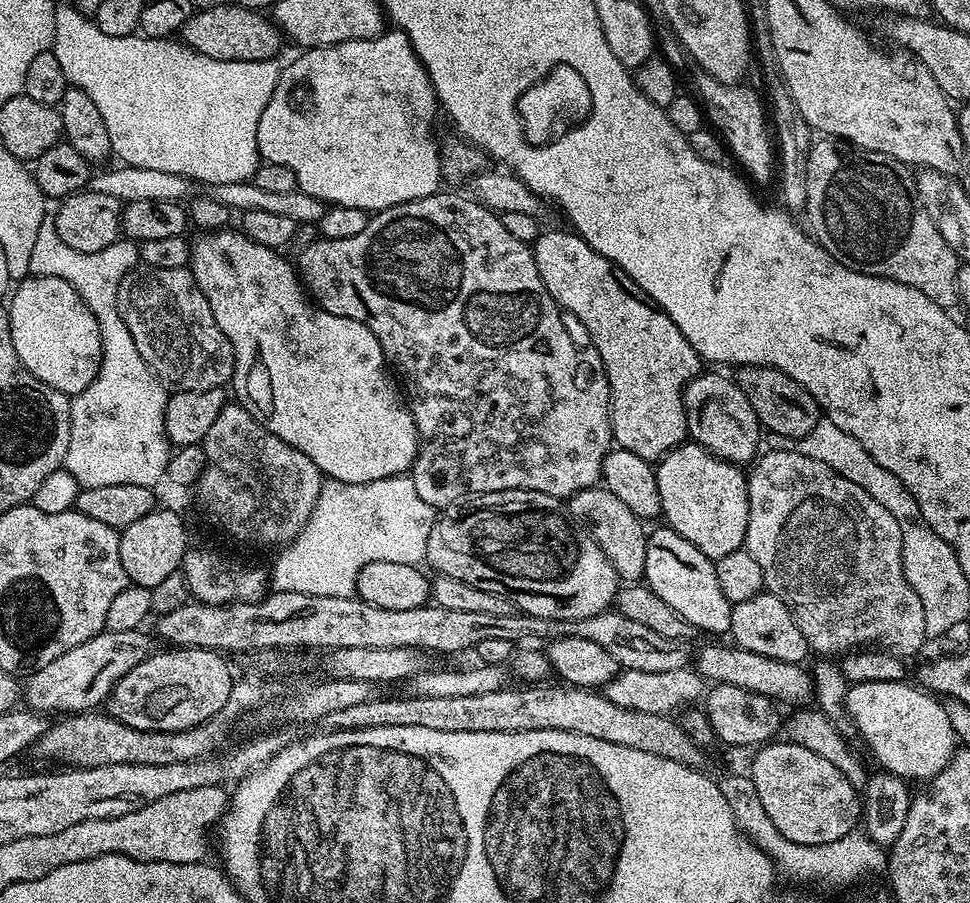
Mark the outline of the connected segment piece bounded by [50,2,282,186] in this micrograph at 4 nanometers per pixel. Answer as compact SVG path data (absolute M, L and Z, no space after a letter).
M57 3L50 51L57 56L67 83L86 90L98 105L110 133L112 156L120 159L117 161L133 168L178 174L190 182L201 180L205 186L251 181L262 163L256 145L258 118L262 118L282 71L275 59L215 60L172 38L150 40L143 34L114 38L114 34L102 34L95 19L68 4Z

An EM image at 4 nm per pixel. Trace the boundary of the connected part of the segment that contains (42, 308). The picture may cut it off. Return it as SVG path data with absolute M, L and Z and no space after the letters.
M33 276L25 278L15 285L11 293L12 305L6 308L8 321L12 327L12 341L14 350L21 362L46 382L54 390L63 392L71 398L77 396L90 382L94 382L96 369L100 362L100 331L94 314L82 302L82 298L62 278L53 276Z

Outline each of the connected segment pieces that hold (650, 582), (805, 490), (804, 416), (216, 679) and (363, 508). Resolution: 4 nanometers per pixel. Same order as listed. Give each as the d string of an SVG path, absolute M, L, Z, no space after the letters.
M661 526L647 533L648 541L646 542L646 550L644 551L644 575L643 583L653 592L658 594L658 598L662 598L662 602L667 602L673 610L678 610L678 614L682 614L682 618L686 618L686 622L690 622L693 629L704 632L724 632L730 629L730 618L732 617L732 603L726 598L726 594L722 594L722 586L718 586L718 574L716 566L712 559L706 554L702 554L702 550L698 550L698 546L694 546L690 542L686 542L686 538L679 536L673 528Z
M768 450L751 465L747 473L748 481L748 529L744 539L744 548L762 566L762 578L767 591L776 596L792 611L792 616L796 619L798 630L806 638L809 649L816 654L836 654L832 652L851 653L853 650L864 650L871 646L876 650L883 650L892 653L899 658L912 656L920 647L924 640L929 639L926 630L926 614L922 614L922 602L918 602L918 594L906 582L906 574L902 570L902 530L898 530L898 522L894 522L894 514L886 510L886 506L878 506L862 486L854 486L846 478L842 478L830 466L818 462L814 458L806 458L806 454L795 450Z
M740 366L735 369L736 384L746 394L746 402L754 406L754 414L760 419L761 429L773 436L782 436L785 441L801 440L822 418L822 410L816 399L809 394L794 378L782 374L777 368L749 368Z
M169 647L168 652L153 651L130 674L112 687L106 701L106 712L126 726L143 732L181 732L204 724L230 698L234 675L219 652L205 648Z
M401 474L374 482L366 482L365 484L347 484L341 480L325 479L320 485L318 500L306 522L306 526L302 526L302 530L296 535L296 539L281 551L284 553L273 562L272 568L270 567L271 587L277 592L297 592L298 594L318 594L319 596L353 595L356 590L356 579L362 570L362 566L366 566L370 562L402 562L403 564L419 565L426 557L426 542L430 538L433 519L434 510L426 502L422 502L422 498L418 498L418 490L414 490L411 475Z

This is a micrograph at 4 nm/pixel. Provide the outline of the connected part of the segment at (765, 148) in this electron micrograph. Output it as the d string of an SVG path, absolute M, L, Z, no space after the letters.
M704 78L698 99L706 113L707 123L722 137L731 159L733 156L748 171L749 181L757 180L762 184L766 180L766 174L778 164L774 155L774 136L766 119L766 104L762 96L760 101L760 96L754 89L740 87L739 83L722 84L718 80Z

